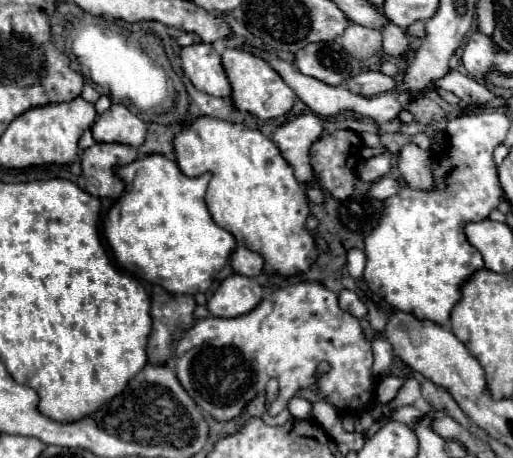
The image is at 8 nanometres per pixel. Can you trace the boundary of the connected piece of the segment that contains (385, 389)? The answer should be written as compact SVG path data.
M383 377L383 379L377 383L377 389L375 389L377 401L383 403L383 405L385 405L385 403L391 403L401 385L403 385L403 379L401 379L401 377Z

